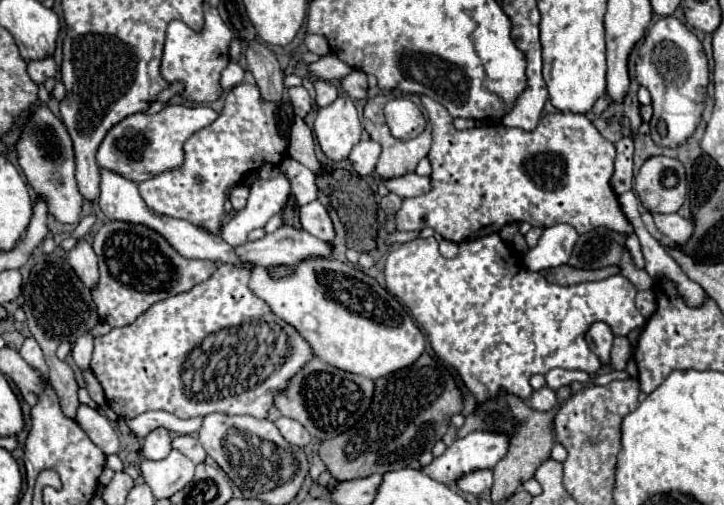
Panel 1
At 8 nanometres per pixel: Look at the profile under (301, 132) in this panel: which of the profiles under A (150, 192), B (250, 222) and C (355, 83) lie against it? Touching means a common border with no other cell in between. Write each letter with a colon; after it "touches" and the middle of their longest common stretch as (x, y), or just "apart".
A: touches (288, 144)
B: apart
C: apart

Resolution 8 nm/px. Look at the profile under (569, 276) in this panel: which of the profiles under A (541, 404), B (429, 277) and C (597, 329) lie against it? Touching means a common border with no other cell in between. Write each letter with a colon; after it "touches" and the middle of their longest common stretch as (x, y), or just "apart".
A: apart
B: touches (578, 282)
C: apart

